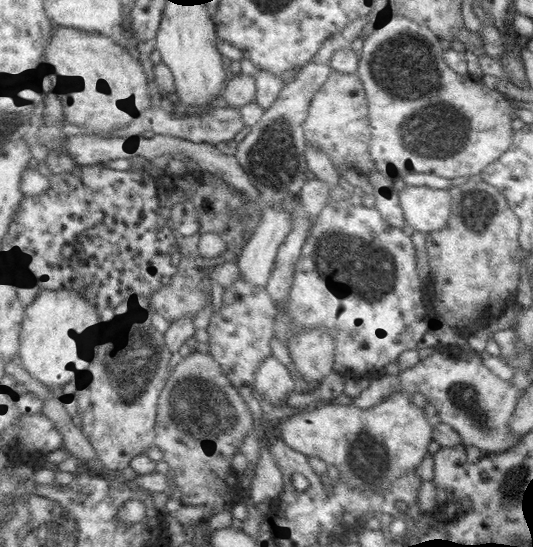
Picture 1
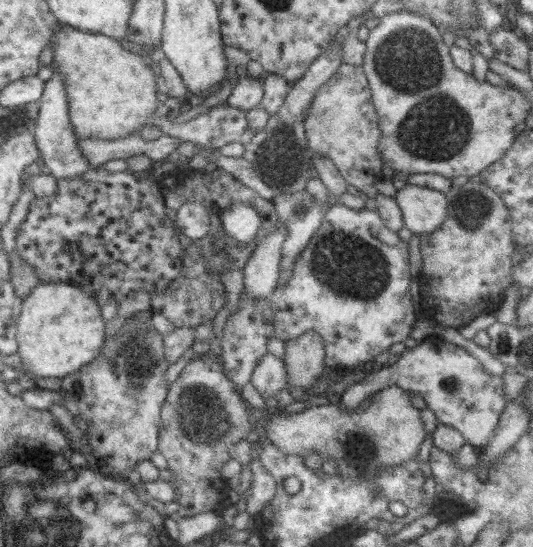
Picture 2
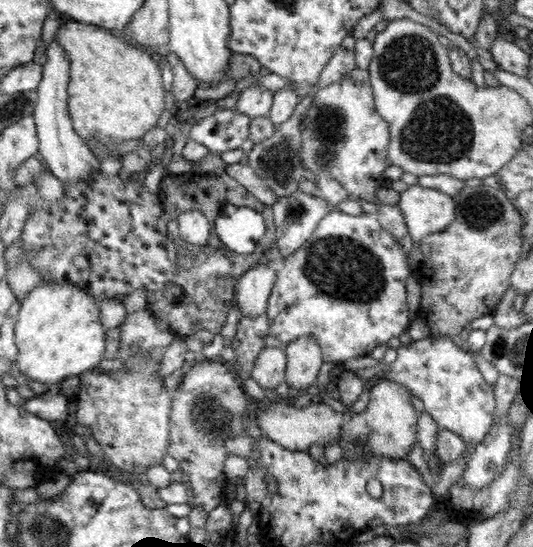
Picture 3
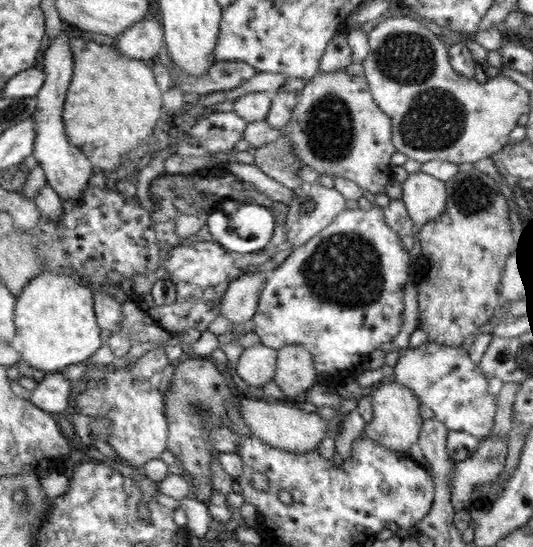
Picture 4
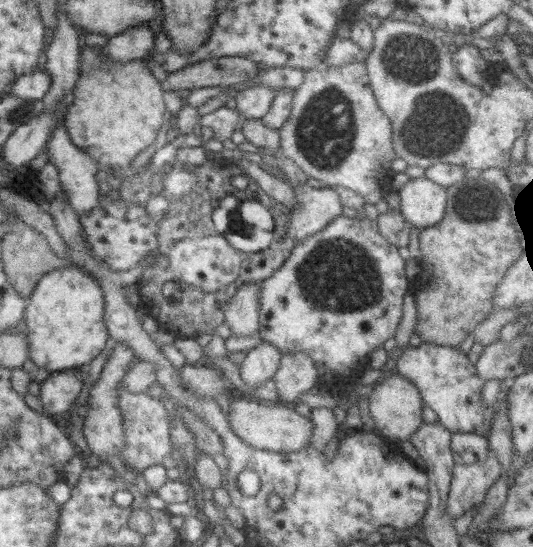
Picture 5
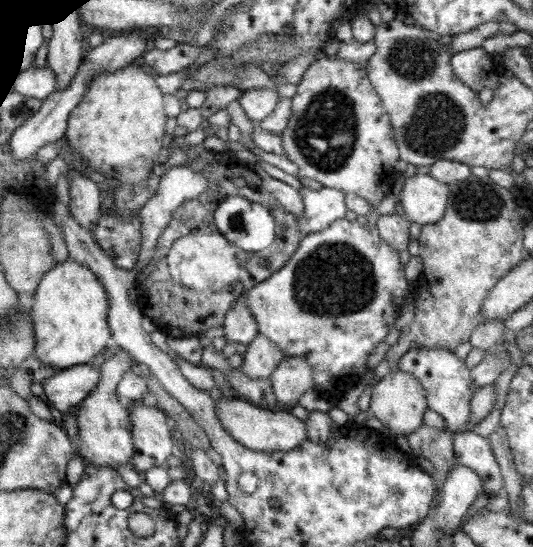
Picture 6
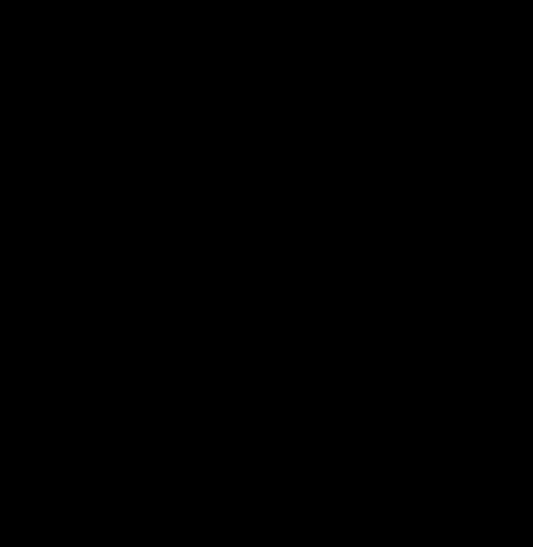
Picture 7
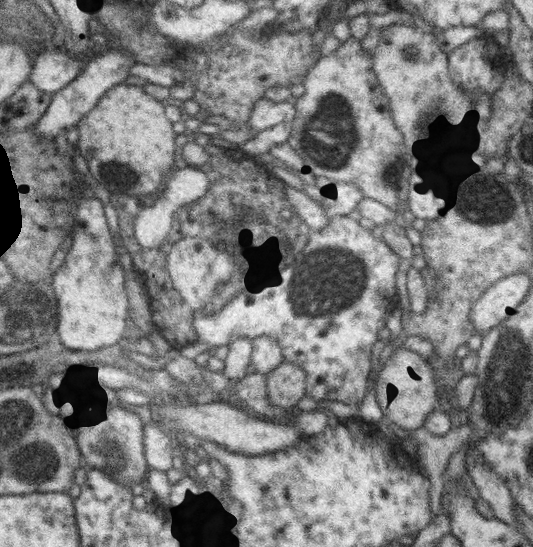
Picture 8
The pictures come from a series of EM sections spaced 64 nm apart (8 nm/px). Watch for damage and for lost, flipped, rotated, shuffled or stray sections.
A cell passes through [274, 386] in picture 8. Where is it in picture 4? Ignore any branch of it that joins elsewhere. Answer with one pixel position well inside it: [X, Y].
[296, 369]

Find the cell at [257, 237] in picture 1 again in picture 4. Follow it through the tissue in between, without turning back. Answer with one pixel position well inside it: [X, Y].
[239, 303]

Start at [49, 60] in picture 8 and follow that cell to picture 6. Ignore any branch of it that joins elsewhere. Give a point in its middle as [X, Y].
[39, 84]

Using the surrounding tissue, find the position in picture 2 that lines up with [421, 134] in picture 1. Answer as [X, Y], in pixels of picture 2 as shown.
[421, 133]

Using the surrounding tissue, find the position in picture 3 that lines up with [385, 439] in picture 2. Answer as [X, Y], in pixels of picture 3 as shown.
[382, 436]

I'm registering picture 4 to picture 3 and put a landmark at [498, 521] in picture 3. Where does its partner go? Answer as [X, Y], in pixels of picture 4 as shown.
[501, 511]

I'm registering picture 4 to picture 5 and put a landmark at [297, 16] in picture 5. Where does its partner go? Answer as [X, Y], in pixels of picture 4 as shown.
[297, 20]

